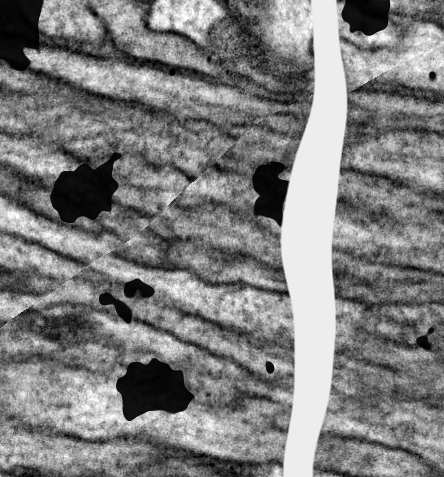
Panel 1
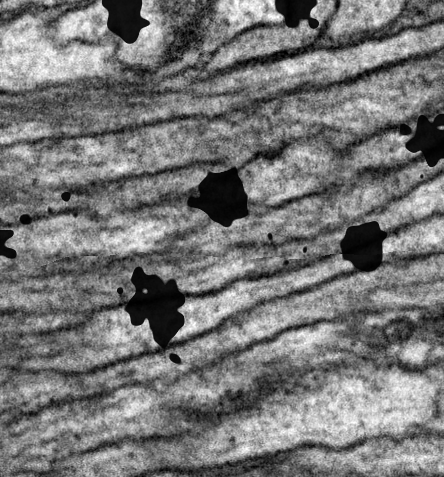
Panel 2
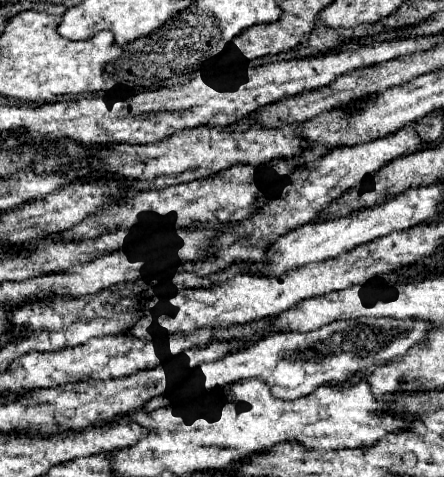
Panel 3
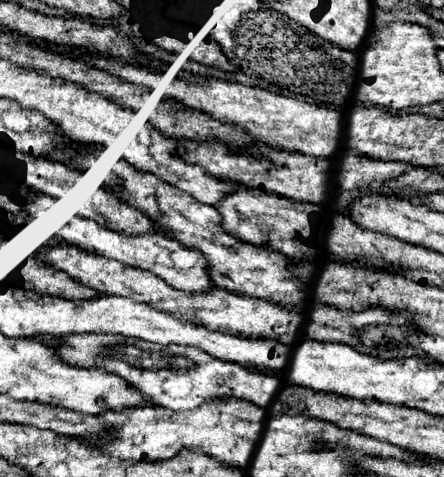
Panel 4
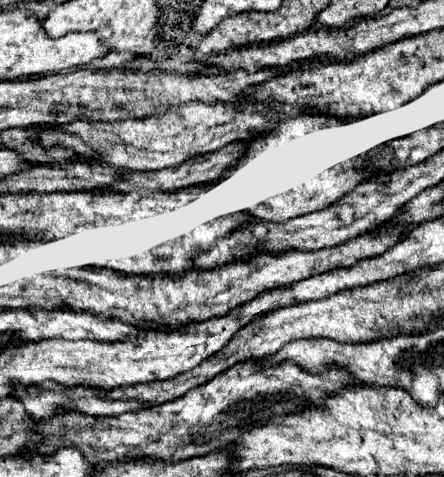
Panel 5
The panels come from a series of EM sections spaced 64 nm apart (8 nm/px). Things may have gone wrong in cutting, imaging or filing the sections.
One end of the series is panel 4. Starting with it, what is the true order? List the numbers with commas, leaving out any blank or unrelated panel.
4, 3, 1, 2, 5

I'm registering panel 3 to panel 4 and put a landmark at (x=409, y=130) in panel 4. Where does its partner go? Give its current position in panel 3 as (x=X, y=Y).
(x=25, y=125)

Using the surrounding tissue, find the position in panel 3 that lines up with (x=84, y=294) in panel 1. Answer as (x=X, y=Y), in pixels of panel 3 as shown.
(x=352, y=302)

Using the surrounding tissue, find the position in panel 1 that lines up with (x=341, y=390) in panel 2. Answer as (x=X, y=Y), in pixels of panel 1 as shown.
(x=86, y=381)

